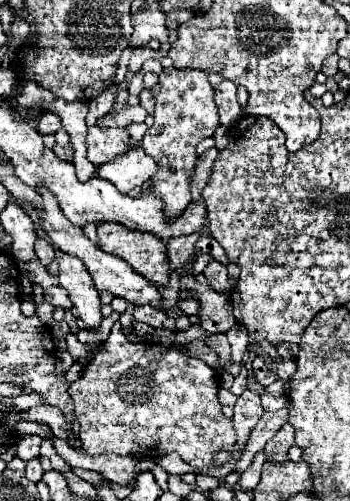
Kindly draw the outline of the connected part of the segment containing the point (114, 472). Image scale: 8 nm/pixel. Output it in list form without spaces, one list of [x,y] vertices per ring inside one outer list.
[[[54,437],[54,449],[56,453],[72,467],[84,467],[90,471],[100,473],[106,481],[118,483],[118,485],[130,485],[132,477],[134,477],[134,465],[136,459],[134,457],[120,457],[120,455],[88,455],[88,453],[80,453],[76,449],[72,449],[64,439]]]

